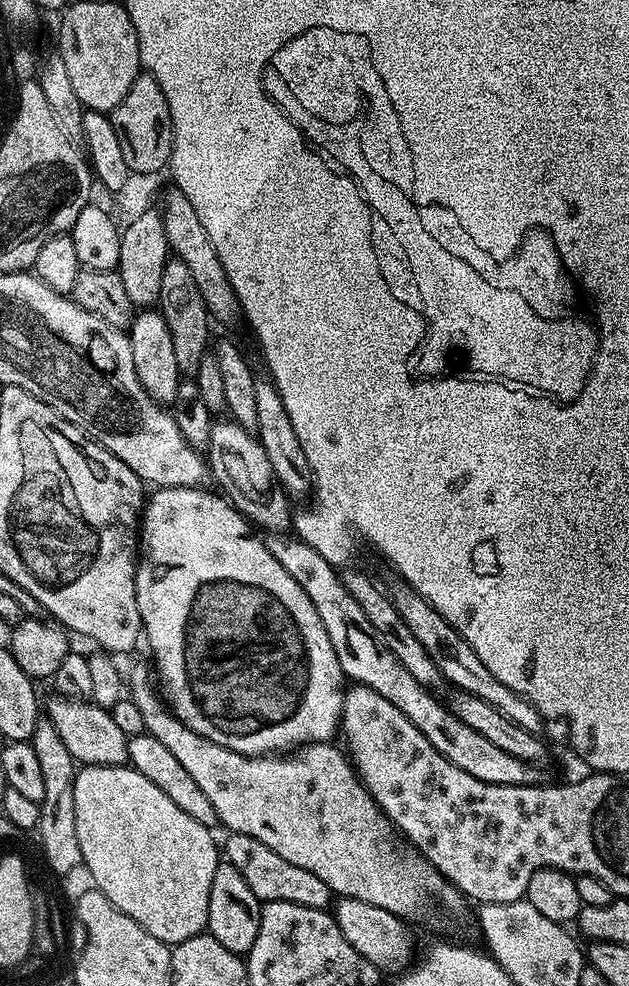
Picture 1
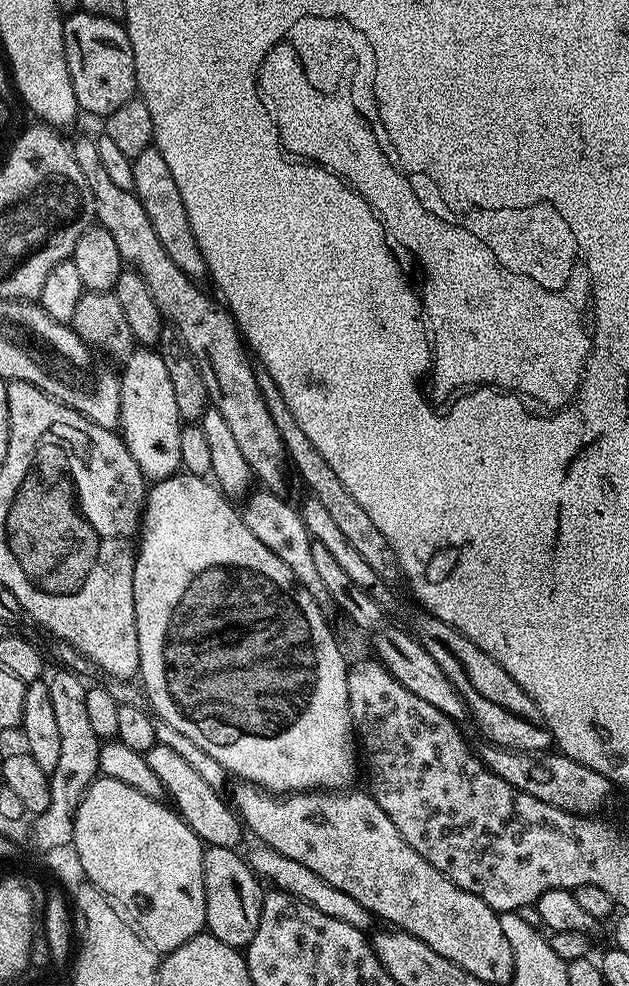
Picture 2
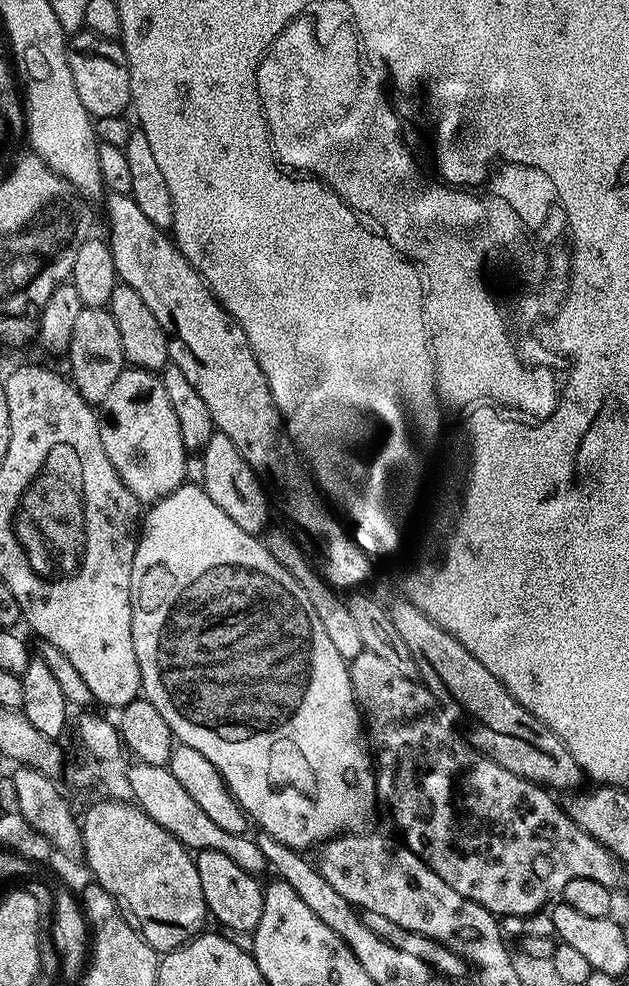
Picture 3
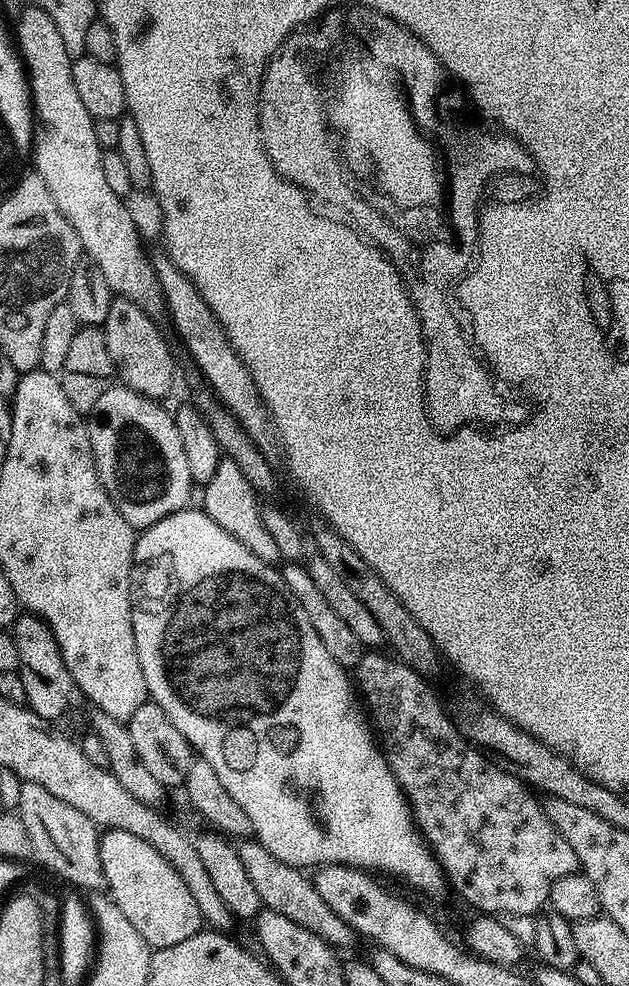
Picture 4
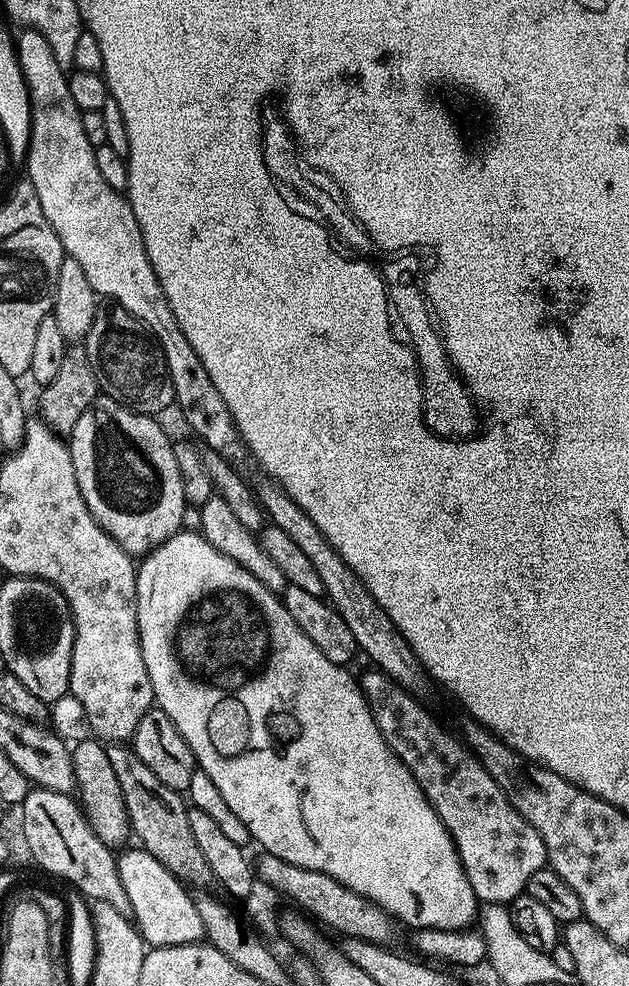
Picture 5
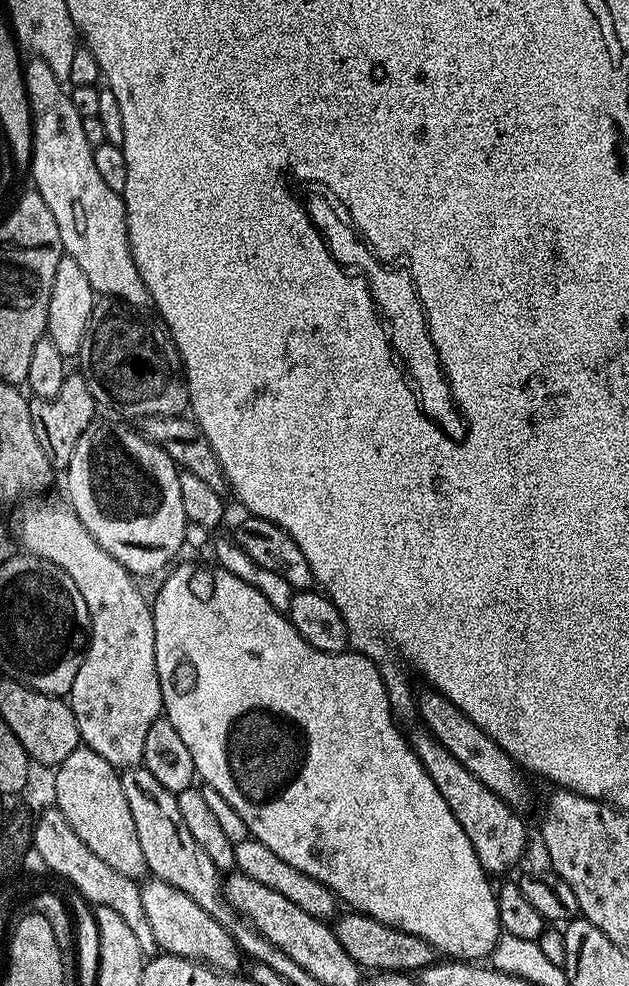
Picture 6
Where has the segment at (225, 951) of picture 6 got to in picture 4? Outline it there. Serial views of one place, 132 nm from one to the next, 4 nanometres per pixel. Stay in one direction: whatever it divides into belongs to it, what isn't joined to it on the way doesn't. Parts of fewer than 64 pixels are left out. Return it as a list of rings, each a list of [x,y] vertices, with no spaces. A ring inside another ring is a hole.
[[[108,830],[100,836],[100,861],[107,891],[122,914],[134,922],[134,930],[153,949],[178,946],[178,942],[186,942],[186,938],[201,931],[202,917],[197,902],[174,866],[154,846],[129,832]]]

